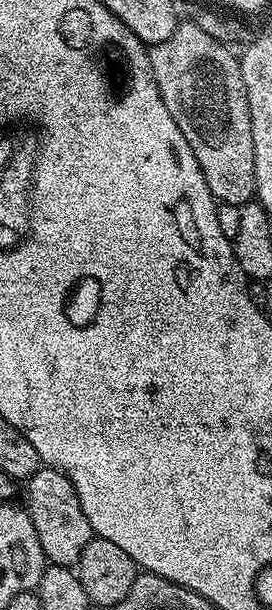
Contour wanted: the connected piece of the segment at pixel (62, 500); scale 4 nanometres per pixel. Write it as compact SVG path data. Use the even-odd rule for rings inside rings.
M41 468L27 482L27 487L27 509L35 524L35 532L39 532L39 544L46 559L54 566L76 567L83 548L87 548L87 544L95 535L91 524L87 524L87 516L83 516L83 508L79 504L79 496L71 480L58 470Z

